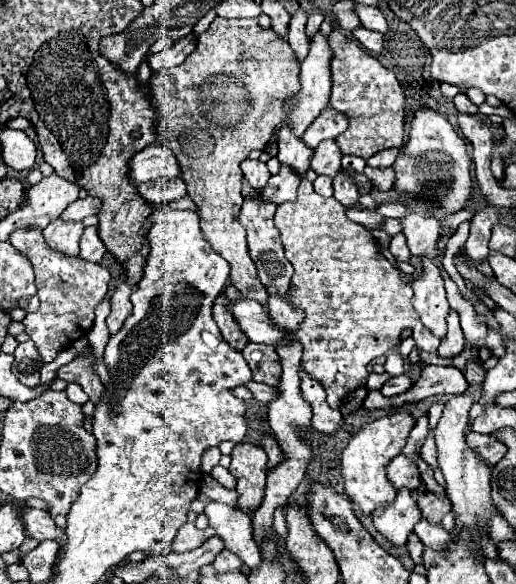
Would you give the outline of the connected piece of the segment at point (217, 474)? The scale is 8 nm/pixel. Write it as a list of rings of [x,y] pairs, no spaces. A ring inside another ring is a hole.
[[[215,466],[213,472],[211,472],[211,476],[213,476],[221,486],[225,486],[225,488],[235,488],[235,484],[237,484],[235,476],[233,476],[227,468],[223,468],[223,466]]]

